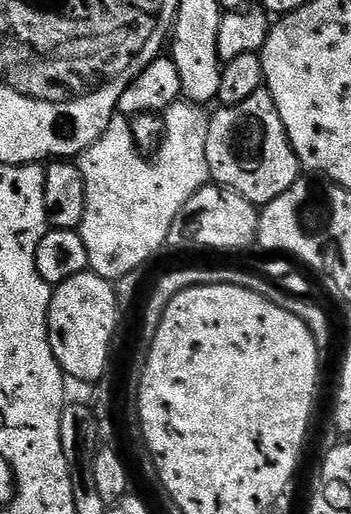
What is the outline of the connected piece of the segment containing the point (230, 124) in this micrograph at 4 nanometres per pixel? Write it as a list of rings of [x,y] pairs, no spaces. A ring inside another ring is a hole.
[[[261,89],[254,93],[254,97],[242,101],[242,105],[217,106],[215,110],[211,112],[206,137],[206,165],[211,182],[246,197],[246,201],[263,209],[270,201],[282,197],[282,193],[294,186],[302,175],[300,162],[282,125],[282,117],[278,117],[278,105],[274,105],[274,97],[267,89]]]

